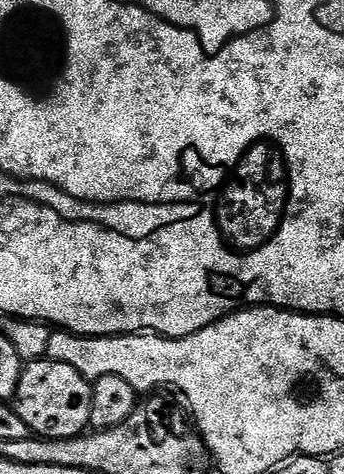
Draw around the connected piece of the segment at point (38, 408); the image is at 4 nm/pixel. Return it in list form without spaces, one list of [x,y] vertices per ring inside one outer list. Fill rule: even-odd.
[[[35,359],[22,368],[18,382],[16,409],[35,436],[43,439],[71,439],[90,427],[92,417],[92,383],[72,365],[51,359]]]

